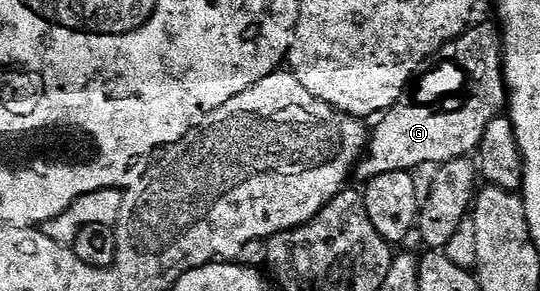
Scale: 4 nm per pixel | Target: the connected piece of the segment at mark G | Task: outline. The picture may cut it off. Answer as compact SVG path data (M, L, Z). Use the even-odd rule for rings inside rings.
M495 22L478 23L440 48L435 56L441 91L437 99L409 107L397 105L379 116L380 124L371 128L367 148L356 164L355 178L367 181L382 173L415 172L416 167L427 163L439 165L471 156L479 148L486 125L498 118L503 107L505 110L506 88L501 28Z

